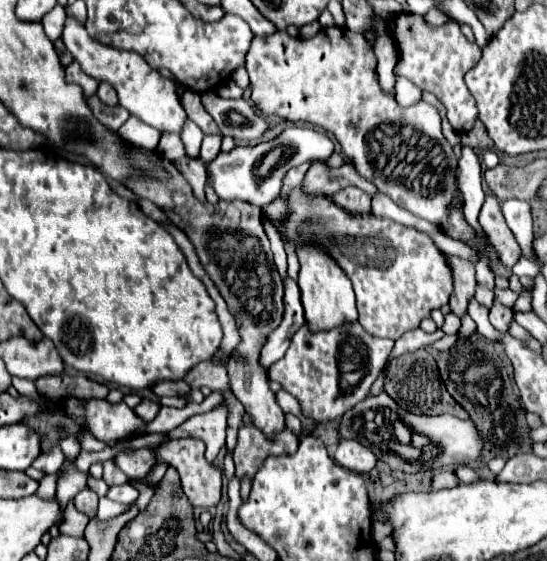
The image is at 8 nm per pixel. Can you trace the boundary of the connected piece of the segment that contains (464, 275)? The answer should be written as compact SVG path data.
M456 255L446 257L452 271L454 271L454 291L450 295L450 311L454 315L464 315L468 299L474 295L476 279L474 279L474 263L460 259Z

